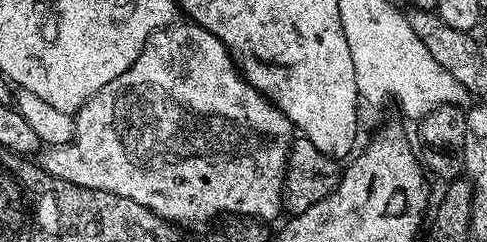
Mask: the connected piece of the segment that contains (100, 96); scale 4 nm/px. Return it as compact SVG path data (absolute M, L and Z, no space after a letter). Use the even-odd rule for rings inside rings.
M175 22L168 28L161 28L160 31L154 32L146 40L144 50L140 50L140 58L136 58L136 62L132 62L132 66L128 70L124 70L124 74L120 74L120 78L112 78L112 82L108 82L108 86L104 86L104 90L100 90L96 94L92 94L92 98L88 98L88 102L84 102L84 106L80 106L74 116L74 137L67 144L56 144L47 147L41 153L40 167L48 174L52 174L56 178L60 178L64 182L72 182L76 186L88 186L92 190L108 190L112 194L120 194L120 198L132 198L132 202L140 202L140 206L148 206L148 210L152 210L160 218L170 221L175 226L183 226L182 224L206 224L213 218L217 212L227 212L230 216L238 216L234 218L249 218L255 222L271 222L278 215L284 212L284 185L286 182L286 165L290 155L290 146L296 139L296 129L290 123L289 118L285 116L273 102L266 97L263 92L256 90L248 81L242 77L242 73L238 70L238 65L230 57L230 51L220 42L220 38L216 38L212 34L208 34L208 30L204 30L200 25L193 22Z

